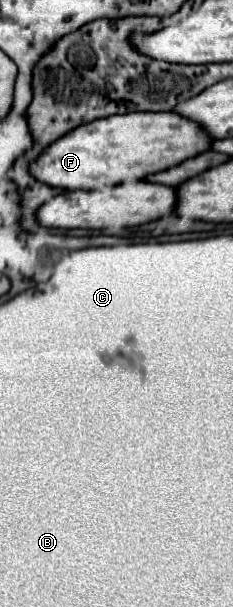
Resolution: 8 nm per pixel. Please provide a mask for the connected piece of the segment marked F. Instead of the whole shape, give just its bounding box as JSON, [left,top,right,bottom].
[31,112,211,190]

